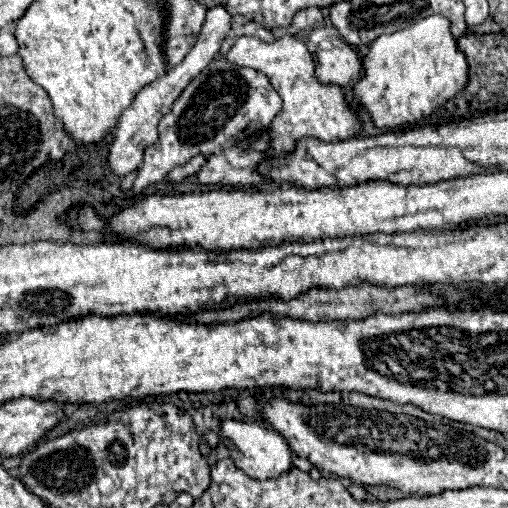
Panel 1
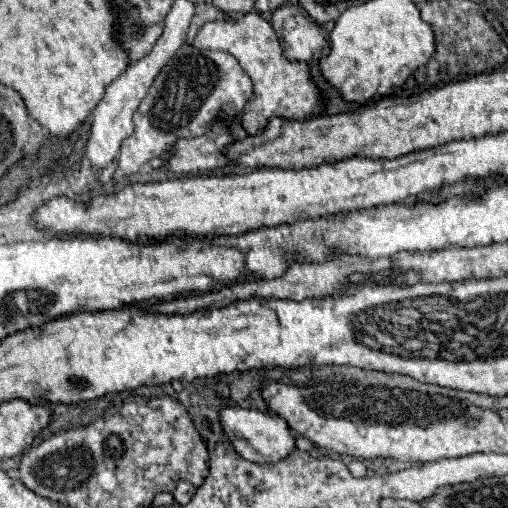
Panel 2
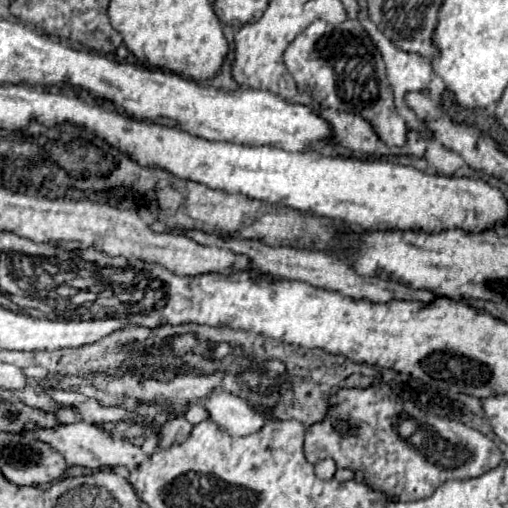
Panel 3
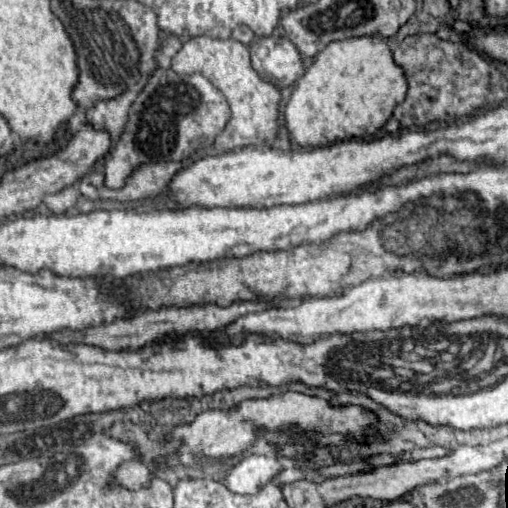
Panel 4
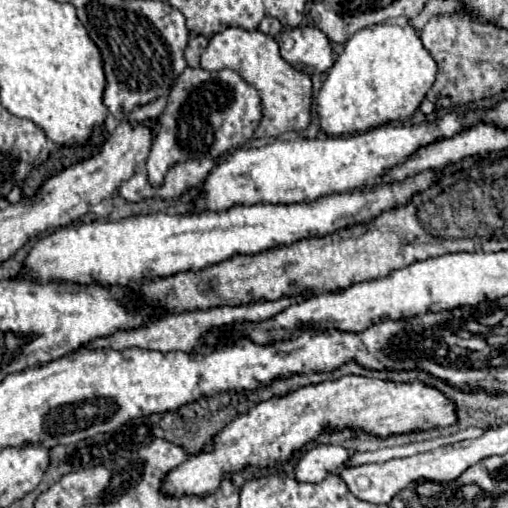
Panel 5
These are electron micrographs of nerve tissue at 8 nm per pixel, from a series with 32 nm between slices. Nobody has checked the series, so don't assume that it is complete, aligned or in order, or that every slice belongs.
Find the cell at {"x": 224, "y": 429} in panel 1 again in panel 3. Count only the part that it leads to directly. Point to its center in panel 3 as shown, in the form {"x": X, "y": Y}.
{"x": 233, "y": 416}

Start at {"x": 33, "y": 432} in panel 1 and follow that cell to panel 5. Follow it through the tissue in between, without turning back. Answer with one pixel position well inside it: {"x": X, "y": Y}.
{"x": 14, "y": 473}

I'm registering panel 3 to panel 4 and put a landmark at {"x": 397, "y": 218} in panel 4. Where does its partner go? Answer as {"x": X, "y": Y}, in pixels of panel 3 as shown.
{"x": 108, "y": 145}

